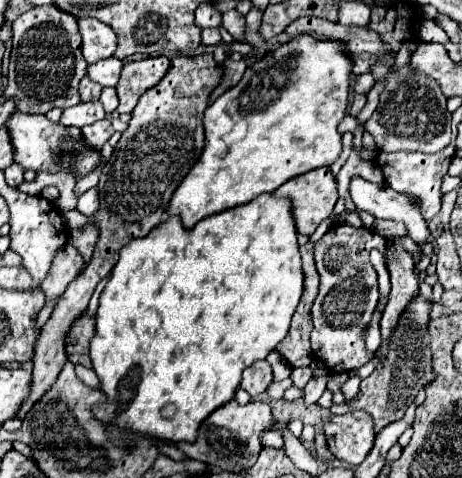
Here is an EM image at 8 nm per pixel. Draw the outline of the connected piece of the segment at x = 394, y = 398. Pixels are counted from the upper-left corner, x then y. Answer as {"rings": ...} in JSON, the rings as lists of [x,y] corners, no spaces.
{"rings":[[[417,297],[411,301],[411,305],[403,311],[397,329],[391,335],[389,355],[381,359],[381,365],[369,377],[361,381],[361,393],[355,399],[331,407],[335,415],[343,415],[355,409],[365,409],[373,417],[375,433],[379,433],[385,425],[403,417],[405,409],[413,403],[419,389],[423,389],[433,379],[431,349],[429,349],[429,335],[427,335],[429,309],[431,309],[429,305],[431,303],[423,297]]]}

